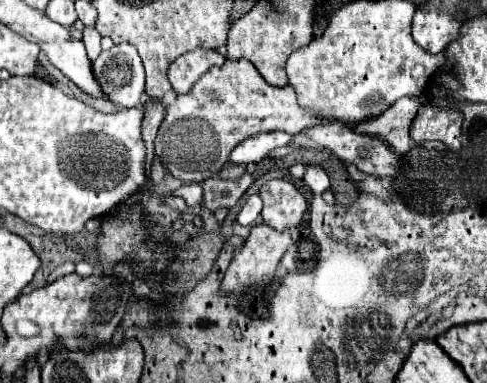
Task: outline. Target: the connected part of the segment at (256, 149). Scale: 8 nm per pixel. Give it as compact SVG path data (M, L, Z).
M279 131L259 133L259 135L253 135L253 137L245 139L243 143L239 143L231 153L231 161L237 165L259 163L263 157L267 157L267 153L271 149L283 147L287 143L291 143L291 137L287 133L279 133Z

